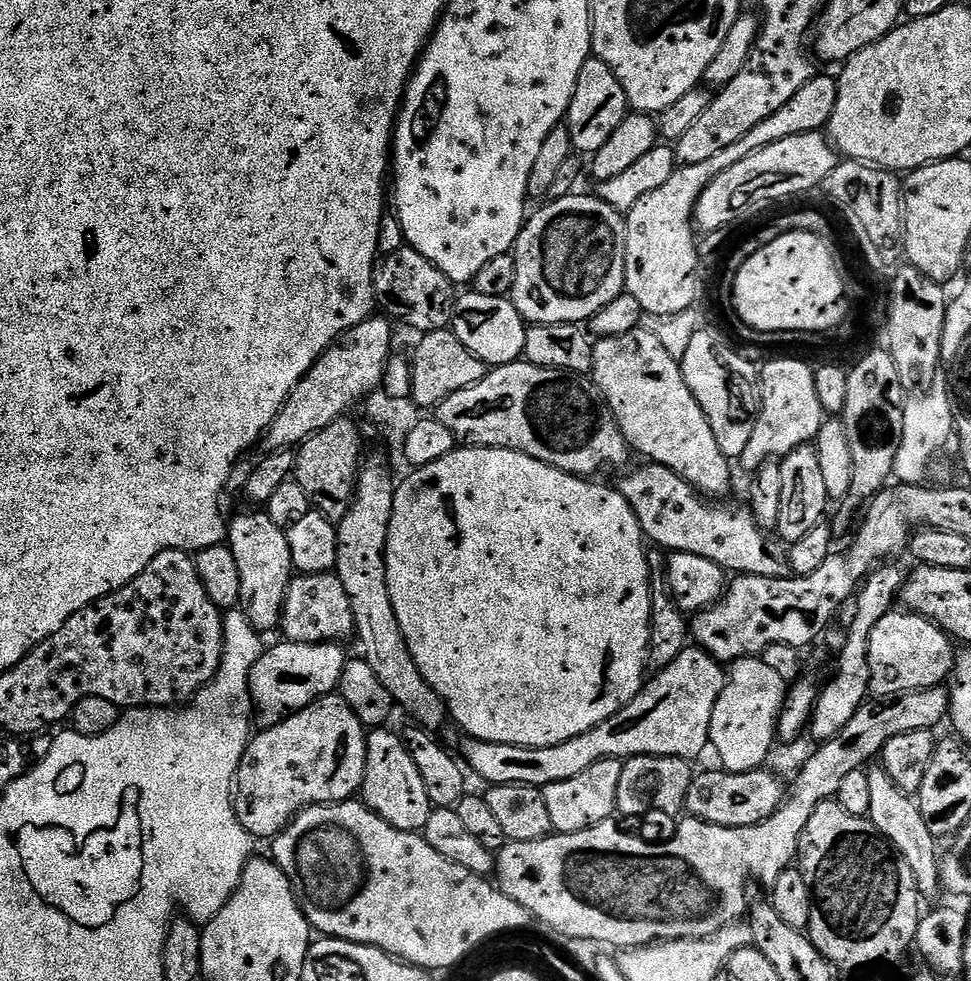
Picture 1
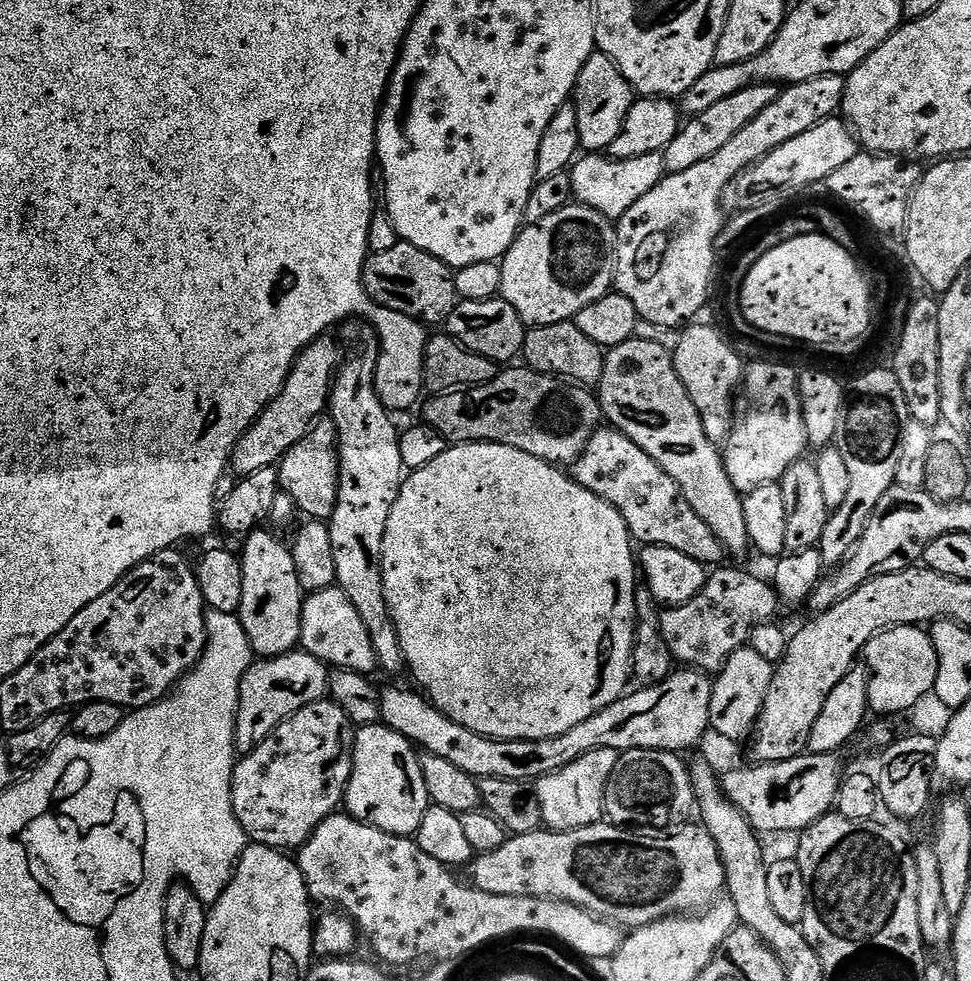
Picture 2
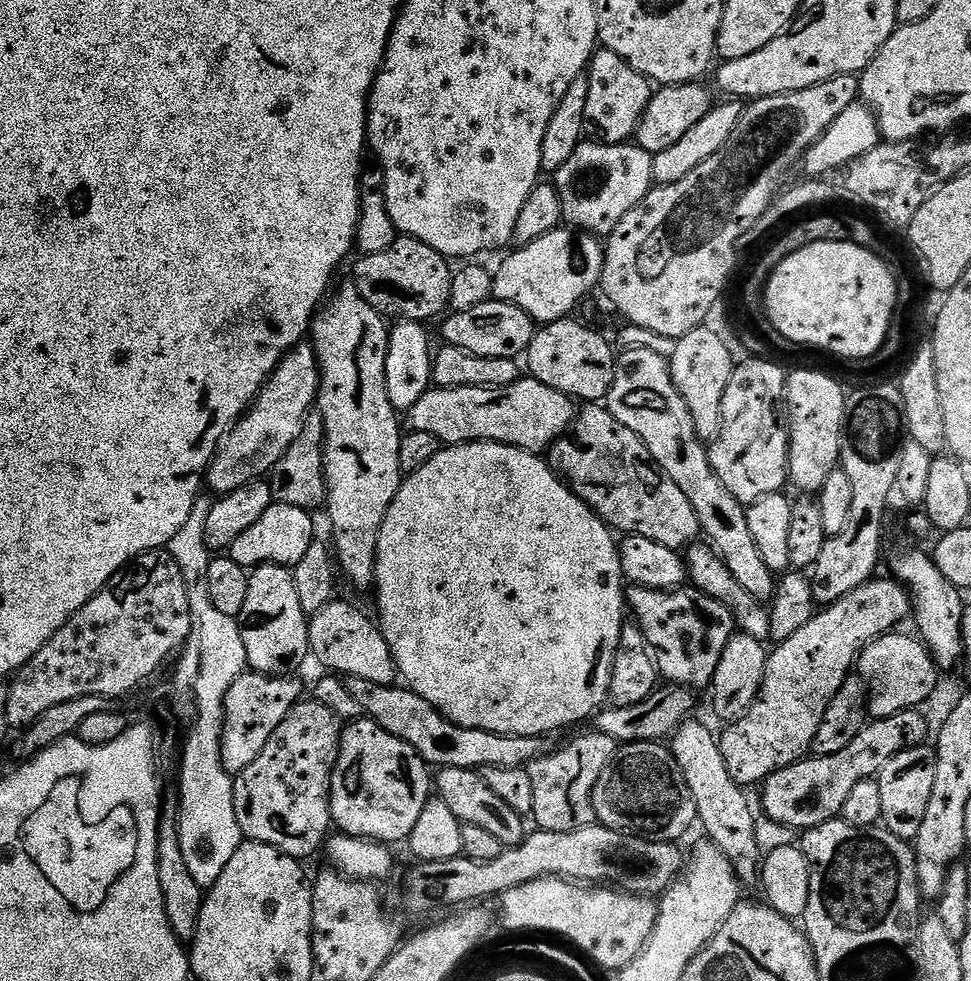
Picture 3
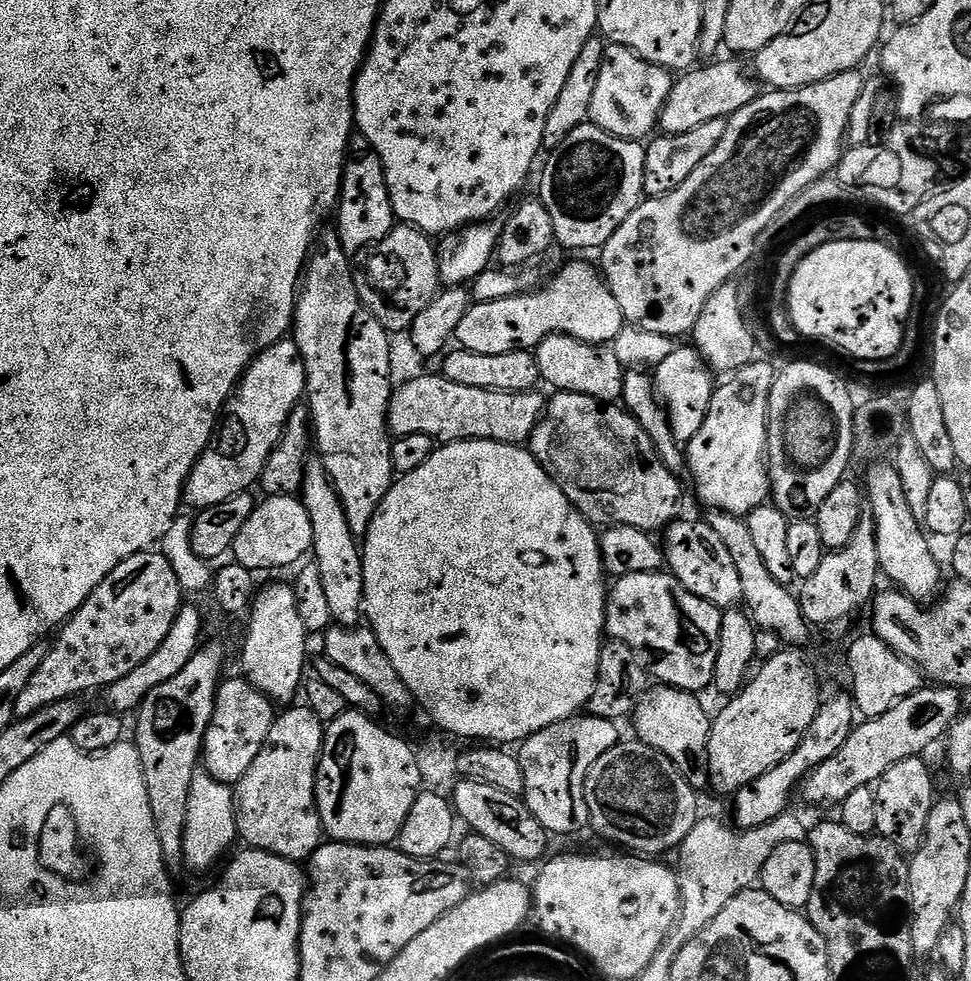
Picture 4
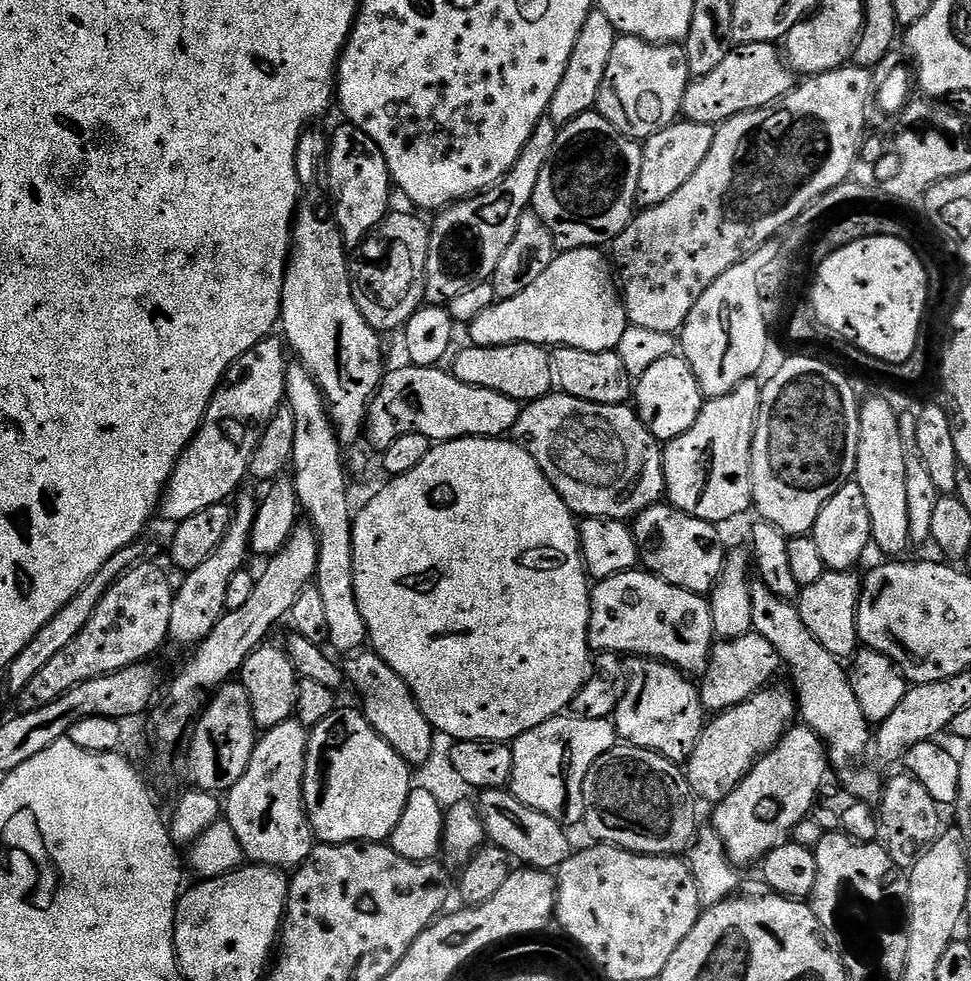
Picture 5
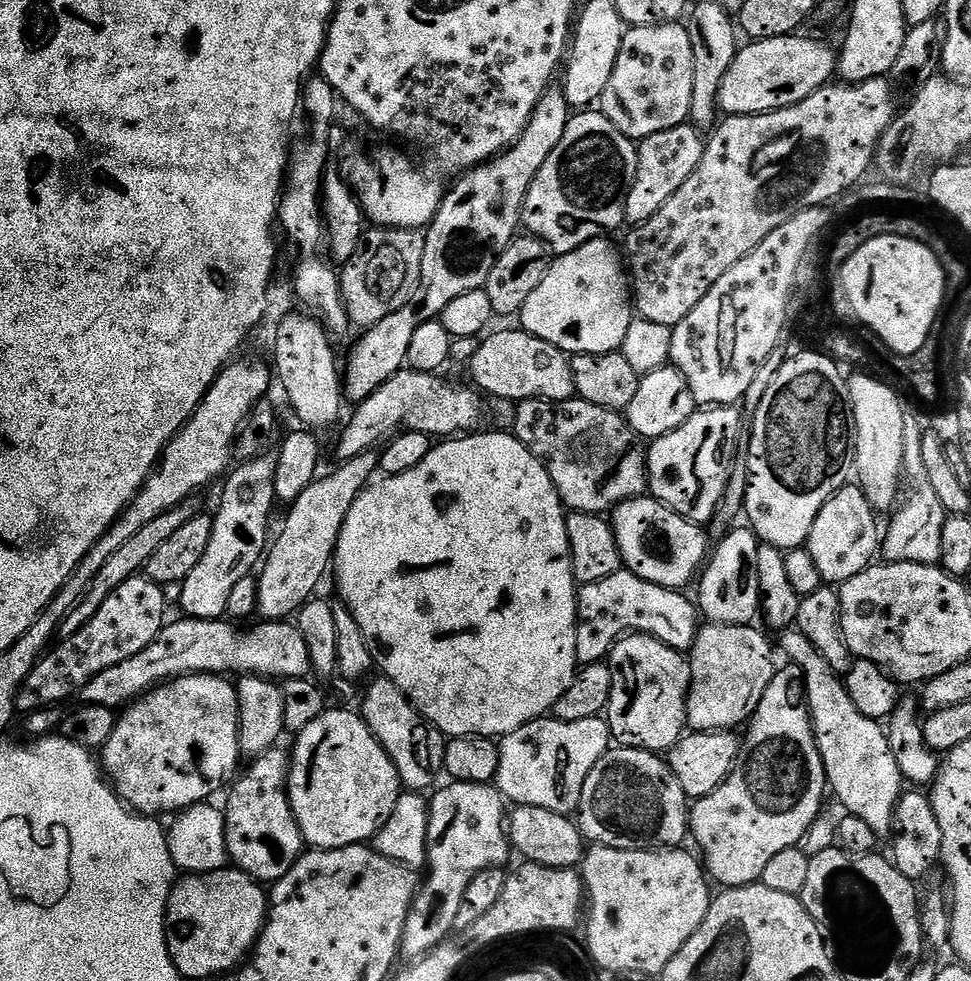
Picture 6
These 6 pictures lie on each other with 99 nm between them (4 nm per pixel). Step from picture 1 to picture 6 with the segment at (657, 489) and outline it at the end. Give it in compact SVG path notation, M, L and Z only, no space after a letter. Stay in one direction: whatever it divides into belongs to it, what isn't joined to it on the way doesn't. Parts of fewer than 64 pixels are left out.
M573 398L570 400L522 400L516 404L516 422L514 425L514 435L524 443L530 450L530 454L534 454L546 466L546 470L550 474L550 478L554 482L554 486L558 490L560 500L564 503L565 509L573 512L594 512L597 514L611 513L613 508L619 506L627 500L634 500L637 496L643 496L648 492L648 453L646 451L645 441L637 434L632 427L629 426L627 419L619 412L612 412L609 408L602 406L594 406L590 402Z

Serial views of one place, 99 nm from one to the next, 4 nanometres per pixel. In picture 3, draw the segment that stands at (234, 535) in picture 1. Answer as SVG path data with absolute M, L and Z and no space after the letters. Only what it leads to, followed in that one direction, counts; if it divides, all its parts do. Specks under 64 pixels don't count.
M263 564L251 569L248 581L250 590L246 594L246 603L242 605L242 614L238 618L242 630L242 646L246 646L248 668L267 676L286 676L295 673L297 671L295 668L310 656L308 647L310 617L302 610L298 599L298 590L294 590L292 568L276 564Z

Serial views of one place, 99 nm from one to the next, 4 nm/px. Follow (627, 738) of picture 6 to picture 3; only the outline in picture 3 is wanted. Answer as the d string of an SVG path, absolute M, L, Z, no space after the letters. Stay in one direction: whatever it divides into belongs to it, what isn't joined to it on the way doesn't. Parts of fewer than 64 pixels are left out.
M689 718L672 733L670 751L678 770L696 803L696 819L710 843L722 853L732 869L732 875L741 885L747 886L761 879L762 853L755 838L757 813L752 813L752 804L743 787L730 778L726 762L722 762L722 750L717 737L696 718Z

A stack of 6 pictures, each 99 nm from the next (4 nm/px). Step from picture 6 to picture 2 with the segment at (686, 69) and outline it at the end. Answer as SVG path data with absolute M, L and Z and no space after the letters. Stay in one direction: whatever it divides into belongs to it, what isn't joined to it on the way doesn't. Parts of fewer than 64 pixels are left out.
M598 50L593 52L578 74L574 93L580 146L585 153L600 154L611 149L614 138L618 138L618 130L622 130L622 122L626 122L626 114L630 114L633 99L632 87L630 82L626 82L622 70L618 70L606 54Z

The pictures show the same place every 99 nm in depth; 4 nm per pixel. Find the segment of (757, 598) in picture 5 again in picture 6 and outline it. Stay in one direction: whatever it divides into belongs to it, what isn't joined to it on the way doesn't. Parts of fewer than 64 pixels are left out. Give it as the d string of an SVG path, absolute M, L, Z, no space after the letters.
M784 630L779 636L779 651L781 648L788 655L787 659L797 664L804 675L808 717L812 719L818 754L822 754L822 766L831 795L832 792L836 795L845 813L862 818L862 822L866 822L878 838L891 837L894 814L906 781L890 750L885 725L879 720L866 718L866 714L858 714L858 706L854 706L854 701L850 699L843 679L830 670L826 658L814 650L810 638L803 636L799 630Z

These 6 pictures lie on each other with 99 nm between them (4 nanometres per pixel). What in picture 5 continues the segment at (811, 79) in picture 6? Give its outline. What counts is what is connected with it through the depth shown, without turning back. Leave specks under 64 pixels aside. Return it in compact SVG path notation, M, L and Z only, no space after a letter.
M742 44L733 47L711 74L695 77L689 83L680 107L683 119L717 126L743 112L769 108L792 93L798 83L797 73L788 67L776 44Z

